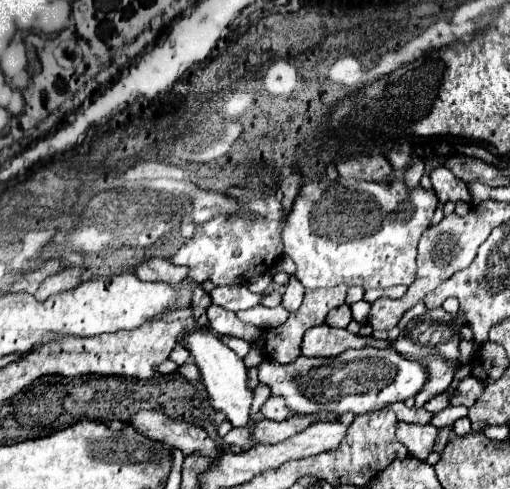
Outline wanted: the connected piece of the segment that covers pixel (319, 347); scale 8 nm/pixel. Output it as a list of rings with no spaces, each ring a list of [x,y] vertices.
[[[328,325],[312,327],[304,333],[304,349],[306,357],[336,357],[346,349],[360,349],[371,346],[376,349],[385,349],[392,345],[389,340],[377,340],[372,337],[354,335],[346,329],[334,329]]]

